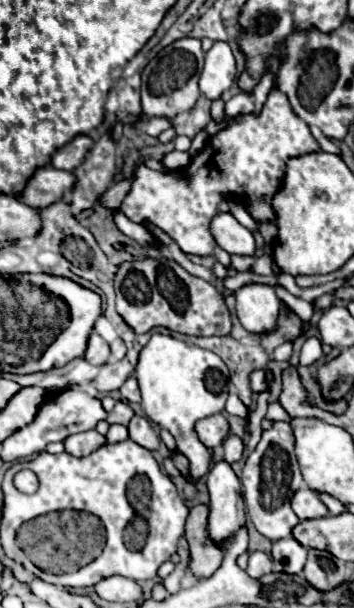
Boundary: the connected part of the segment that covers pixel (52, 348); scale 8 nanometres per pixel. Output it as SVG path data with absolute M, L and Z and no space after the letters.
M26 273L24 279L28 279L30 283L40 283L40 287L44 287L46 291L52 291L52 295L60 295L60 299L64 299L72 311L70 315L70 323L68 327L52 341L52 345L48 345L48 349L44 351L44 355L40 359L32 359L28 363L24 363L24 373L36 373L36 371L48 371L52 367L62 367L66 365L68 361L76 359L76 357L82 357L84 351L86 351L86 343L88 343L88 337L94 329L94 323L96 319L102 315L102 307L100 307L100 295L94 293L92 289L86 289L78 283L74 283L72 279L68 277L60 277L60 275L50 275L50 273Z

